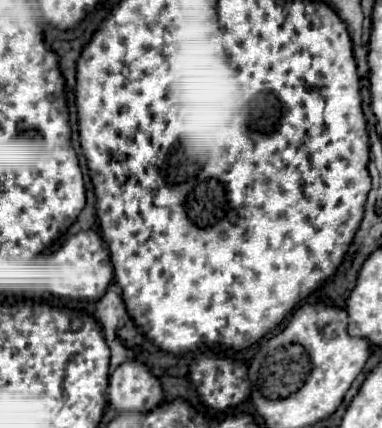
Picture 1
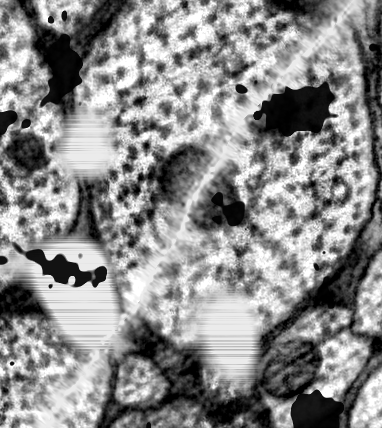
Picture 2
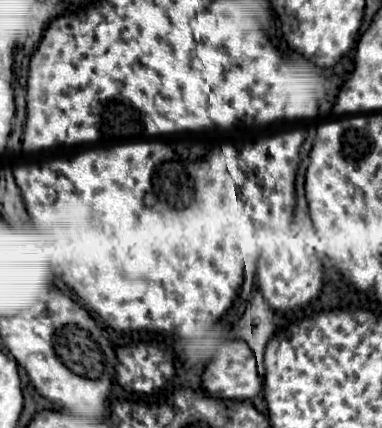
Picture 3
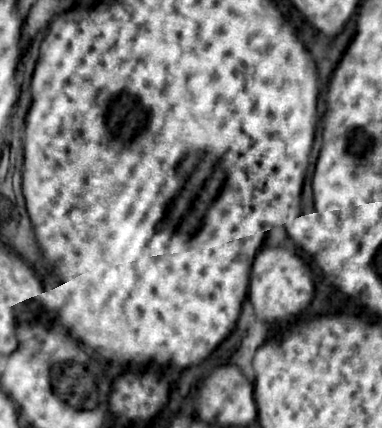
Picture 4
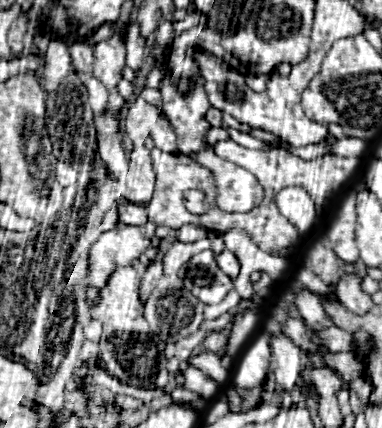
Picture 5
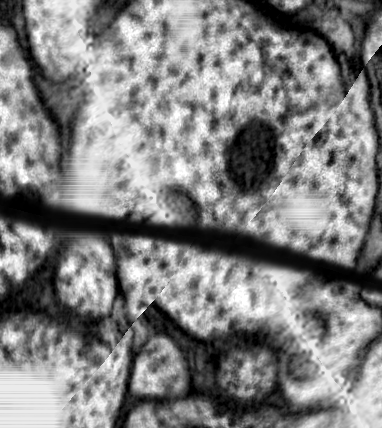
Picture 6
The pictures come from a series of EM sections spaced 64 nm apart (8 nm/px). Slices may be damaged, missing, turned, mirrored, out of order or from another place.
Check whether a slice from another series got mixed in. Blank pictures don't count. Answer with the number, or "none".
5

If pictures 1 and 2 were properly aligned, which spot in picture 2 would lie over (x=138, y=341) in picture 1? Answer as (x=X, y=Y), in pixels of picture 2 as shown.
(x=141, y=333)

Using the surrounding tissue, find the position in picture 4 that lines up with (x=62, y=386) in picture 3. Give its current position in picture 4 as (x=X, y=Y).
(x=60, y=419)

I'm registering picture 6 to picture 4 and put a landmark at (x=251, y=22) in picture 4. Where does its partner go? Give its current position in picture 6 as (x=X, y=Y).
(x=127, y=47)

